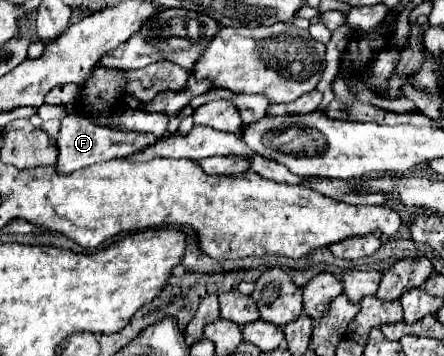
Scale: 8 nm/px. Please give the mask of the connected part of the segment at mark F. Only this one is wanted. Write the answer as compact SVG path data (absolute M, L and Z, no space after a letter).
M43 104L37 110L40 118L59 118L62 123L60 134L58 134L58 162L56 162L56 172L60 174L70 174L74 170L98 164L98 162L108 162L114 158L124 158L130 154L136 154L138 150L154 144L158 138L154 134L136 134L136 132L120 132L112 130L100 124L94 124L76 113L67 113L64 106Z

